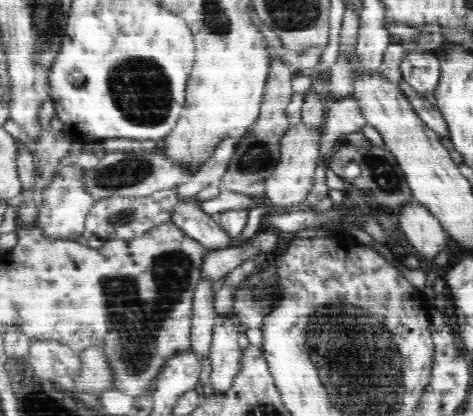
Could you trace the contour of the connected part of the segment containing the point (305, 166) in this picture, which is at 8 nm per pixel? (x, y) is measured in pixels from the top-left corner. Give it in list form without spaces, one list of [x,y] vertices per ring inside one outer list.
[[[304,121],[290,125],[281,138],[281,158],[271,176],[265,181],[265,195],[273,207],[292,207],[309,197],[313,188],[314,176],[321,160],[319,140],[323,129],[308,127]]]

